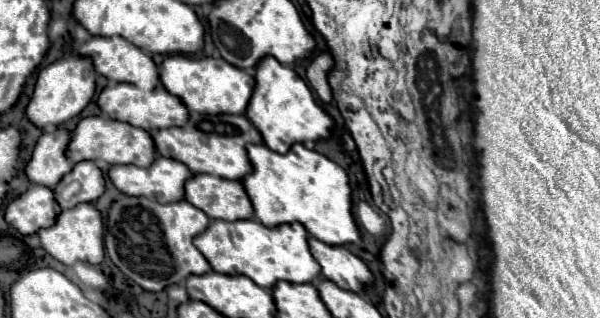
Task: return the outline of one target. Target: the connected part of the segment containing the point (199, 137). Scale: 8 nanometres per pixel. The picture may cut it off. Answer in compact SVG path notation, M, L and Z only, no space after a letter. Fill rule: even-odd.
M191 113L189 123L185 127L153 131L151 137L159 155L185 163L193 173L207 173L233 181L243 181L243 177L253 171L245 147L249 143L263 143L261 133L245 115Z

